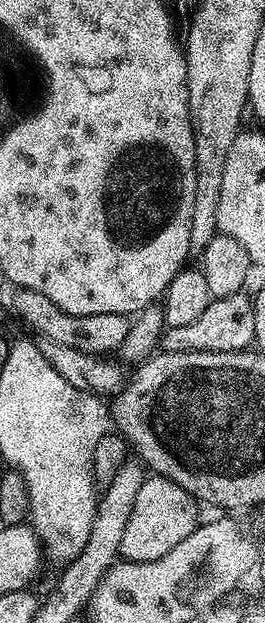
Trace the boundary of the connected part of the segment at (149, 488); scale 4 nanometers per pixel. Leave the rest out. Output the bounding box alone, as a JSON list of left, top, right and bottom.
[120,474,199,562]

